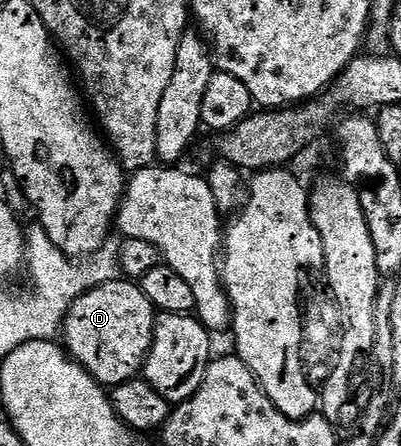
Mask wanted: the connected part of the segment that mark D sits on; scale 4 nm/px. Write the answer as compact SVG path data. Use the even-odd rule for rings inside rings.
M118 279L103 283L75 299L67 311L65 322L61 324L59 337L65 352L74 361L79 362L102 387L112 387L134 380L144 370L145 357L153 346L153 326L157 324L157 319L151 299L143 295L140 284L133 279Z

